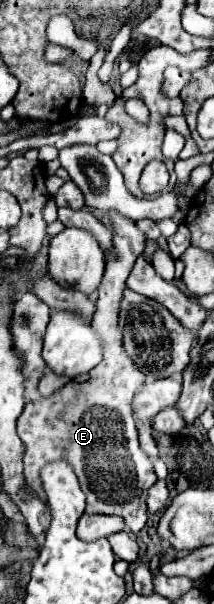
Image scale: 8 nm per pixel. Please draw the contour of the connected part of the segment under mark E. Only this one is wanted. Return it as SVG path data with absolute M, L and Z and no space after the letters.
M109 213L111 221L113 221L113 243L115 249L113 253L107 253L107 267L105 267L105 275L103 281L99 285L99 301L97 301L97 311L93 317L93 329L97 329L97 335L103 341L103 361L91 369L89 373L71 379L67 385L63 385L61 389L57 389L51 397L41 397L35 399L31 403L25 405L21 417L17 419L17 433L21 437L21 441L27 447L25 453L25 487L45 499L45 493L41 489L41 477L39 471L45 467L45 463L51 461L67 461L73 465L75 475L79 479L79 485L83 489L83 493L87 495L87 507L85 513L103 513L103 515L119 515L125 519L125 525L129 531L139 533L145 523L147 523L147 489L157 481L157 475L153 471L153 461L149 459L149 455L139 447L139 439L137 439L137 429L135 429L135 421L131 415L131 401L133 395L141 389L141 385L145 383L145 375L133 365L133 361L125 355L123 351L123 331L119 327L119 303L123 299L123 289L125 289L125 281L127 275L135 263L135 259L143 253L145 249L145 235L135 227L135 223L127 217L121 217L117 213Z

